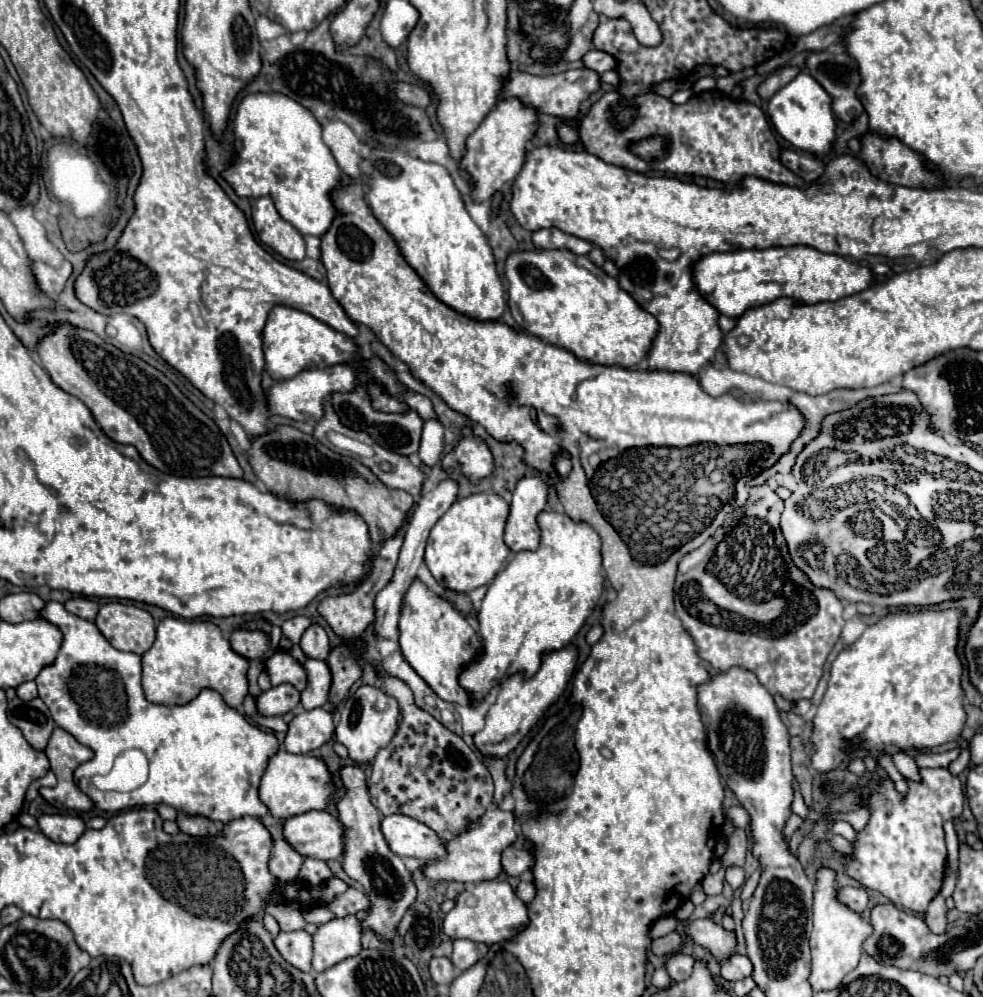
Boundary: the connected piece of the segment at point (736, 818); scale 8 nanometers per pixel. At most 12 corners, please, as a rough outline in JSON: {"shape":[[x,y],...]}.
{"shape":[[741,806],[729,808],[727,818],[739,828],[749,826],[749,814]]}

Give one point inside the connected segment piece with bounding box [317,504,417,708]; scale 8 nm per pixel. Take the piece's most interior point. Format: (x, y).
(349, 615)

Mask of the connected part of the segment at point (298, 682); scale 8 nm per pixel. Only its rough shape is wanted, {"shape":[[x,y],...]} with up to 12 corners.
{"shape":[[285,650],[263,662],[271,686],[305,690],[303,666]]}

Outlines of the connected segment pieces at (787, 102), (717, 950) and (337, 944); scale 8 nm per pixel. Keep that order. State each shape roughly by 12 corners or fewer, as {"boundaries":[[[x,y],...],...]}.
{"boundaries":[[[813,76],[769,98],[781,138],[825,154],[835,142],[831,98]],[[711,920],[685,930],[719,964],[737,954],[735,932]],[[333,918],[313,934],[313,972],[361,952],[361,920]]]}

